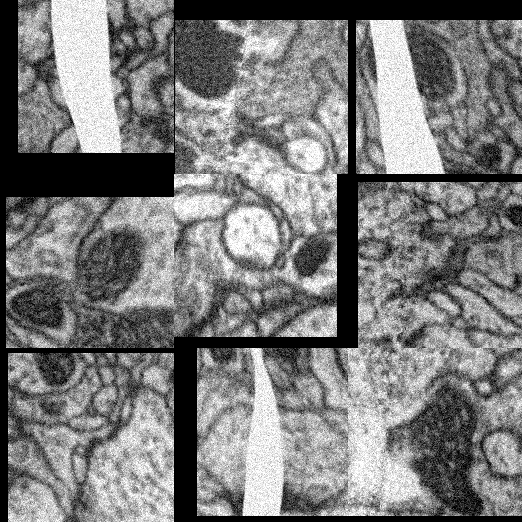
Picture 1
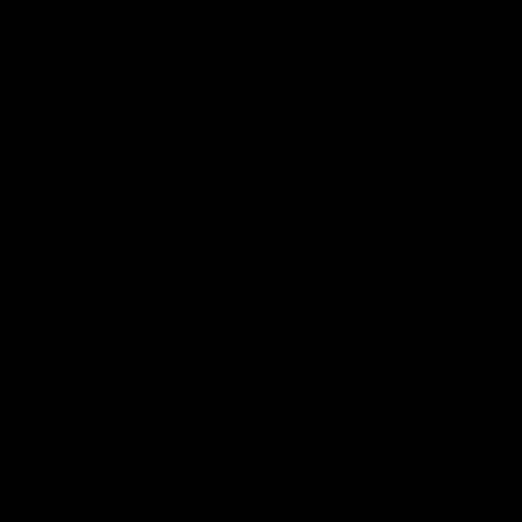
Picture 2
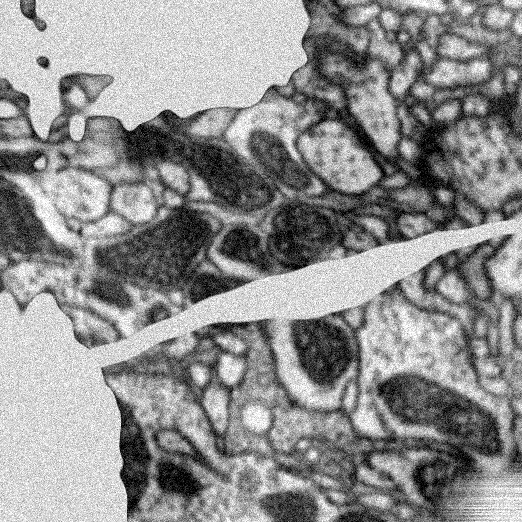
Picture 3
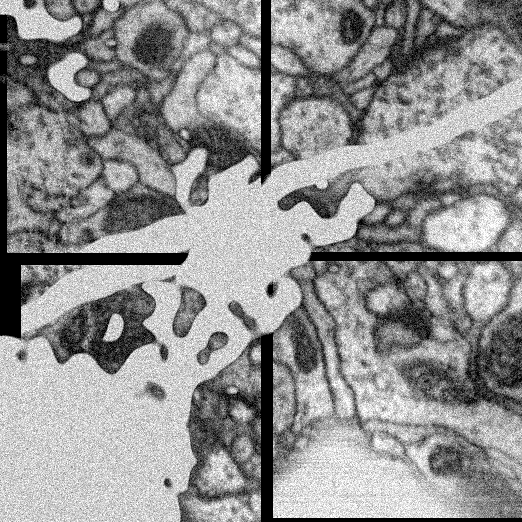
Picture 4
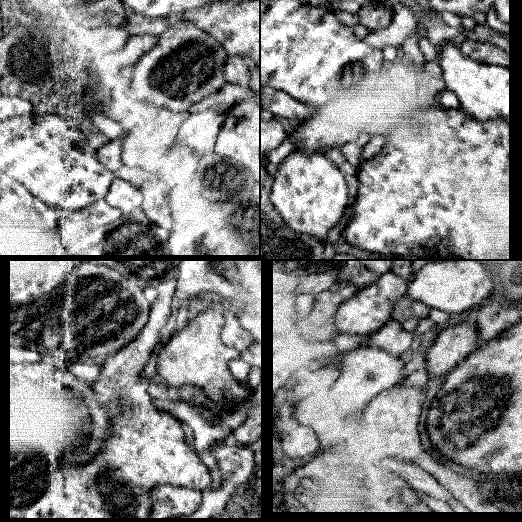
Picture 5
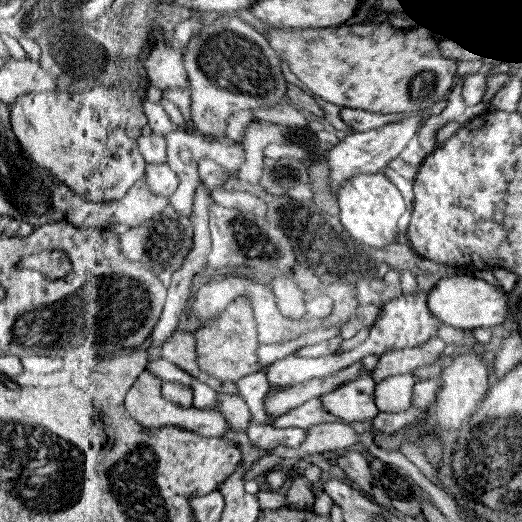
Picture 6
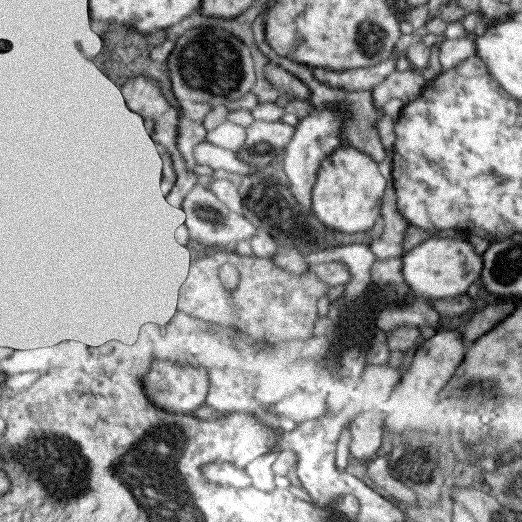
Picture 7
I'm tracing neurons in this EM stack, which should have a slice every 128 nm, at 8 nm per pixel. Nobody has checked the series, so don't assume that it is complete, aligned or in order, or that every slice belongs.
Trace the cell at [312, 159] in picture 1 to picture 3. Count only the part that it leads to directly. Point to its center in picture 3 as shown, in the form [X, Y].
[133, 202]

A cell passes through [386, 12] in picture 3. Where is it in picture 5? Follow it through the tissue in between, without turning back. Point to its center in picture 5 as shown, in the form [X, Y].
[375, 19]

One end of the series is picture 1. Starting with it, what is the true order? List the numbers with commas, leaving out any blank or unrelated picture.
1, 7, 6, 5, 4, 3

